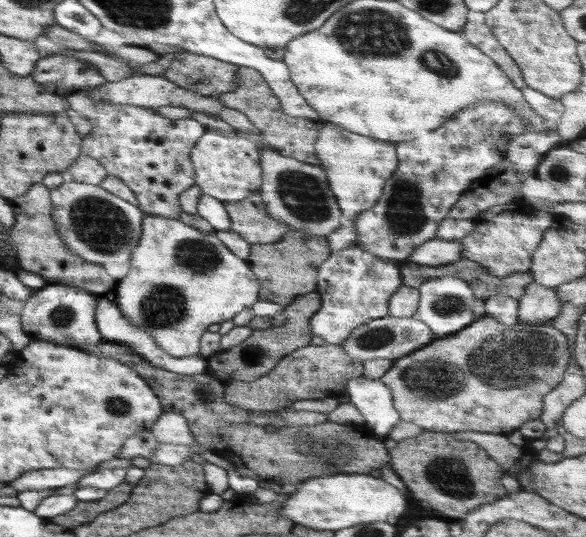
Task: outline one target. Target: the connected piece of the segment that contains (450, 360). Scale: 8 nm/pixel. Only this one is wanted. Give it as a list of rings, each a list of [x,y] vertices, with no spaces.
[[[484,315],[482,318],[457,331],[456,335],[438,339],[438,341],[434,339],[434,343],[430,343],[426,347],[421,347],[393,361],[389,370],[380,380],[392,390],[392,401],[402,421],[414,423],[424,430],[433,432],[480,431],[507,435],[514,430],[518,430],[526,421],[540,417],[544,396],[562,381],[564,371],[566,371],[570,363],[570,350],[568,347],[569,343],[566,335],[559,329],[552,327],[548,322],[544,323],[544,325],[530,325],[520,322],[514,325],[504,325],[504,323],[498,323],[492,316]]]

